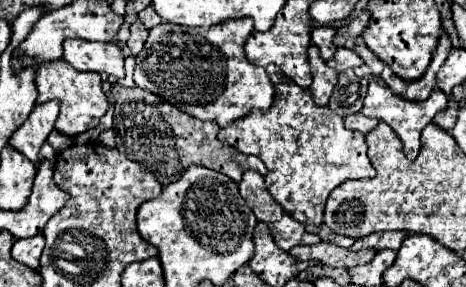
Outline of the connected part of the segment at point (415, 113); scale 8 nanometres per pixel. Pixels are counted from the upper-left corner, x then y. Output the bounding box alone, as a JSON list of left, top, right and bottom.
[362,81,448,161]

